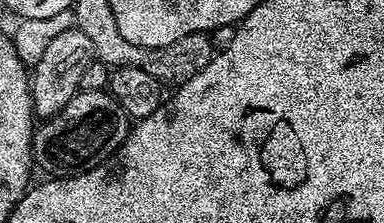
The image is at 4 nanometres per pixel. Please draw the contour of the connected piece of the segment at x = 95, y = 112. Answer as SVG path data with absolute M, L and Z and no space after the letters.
M108 91L77 93L61 111L49 120L42 120L35 129L35 165L45 175L67 177L86 173L103 163L125 141L131 118Z

